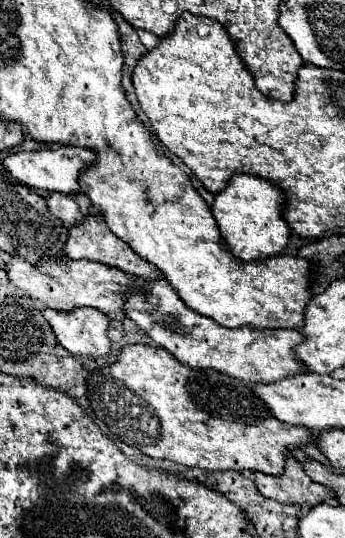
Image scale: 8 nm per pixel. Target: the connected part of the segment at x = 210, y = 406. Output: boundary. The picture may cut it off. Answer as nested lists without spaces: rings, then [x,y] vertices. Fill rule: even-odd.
[[[128,345],[122,349],[120,361],[112,367],[102,367],[88,377],[88,397],[98,419],[126,445],[140,449],[152,459],[170,459],[186,467],[200,467],[206,471],[260,471],[266,475],[280,475],[290,449],[308,445],[312,435],[306,427],[288,427],[280,423],[256,397],[248,383],[236,381],[214,369],[190,369],[178,363],[166,349],[152,349],[150,345]]]

